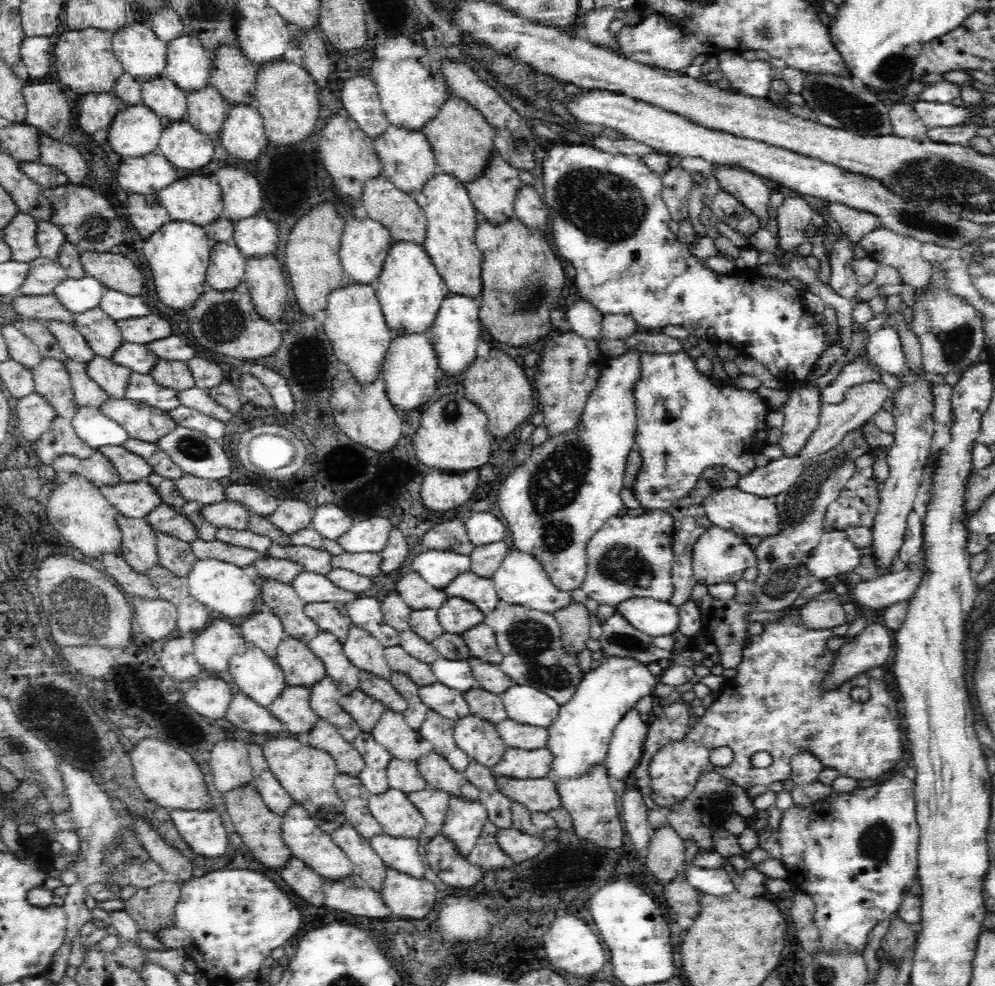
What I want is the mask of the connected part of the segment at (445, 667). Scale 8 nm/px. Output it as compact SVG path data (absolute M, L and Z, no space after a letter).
M440 657L432 662L431 669L437 682L462 693L479 686L478 679L474 678L468 659L448 660L448 658Z

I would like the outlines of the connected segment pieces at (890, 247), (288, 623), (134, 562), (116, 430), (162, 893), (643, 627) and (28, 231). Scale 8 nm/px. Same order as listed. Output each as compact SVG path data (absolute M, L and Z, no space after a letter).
M880 227L866 233L858 244L868 257L897 268L902 280L917 290L931 279L933 267L921 254L922 243L915 238Z
M265 579L260 589L260 606L273 611L282 621L286 635L310 642L318 631L317 624L305 613L304 601L290 585L276 579Z
M117 517L117 524L122 532L122 558L134 570L147 575L146 570L159 564L156 546L156 532L150 527L147 518Z
M79 406L72 421L78 438L95 450L106 445L120 446L129 438L126 430L102 414L98 407Z
M162 881L147 889L138 889L127 901L124 911L133 919L138 930L146 930L160 936L164 930L176 926L177 902L181 898L181 885Z
M631 598L621 602L621 605L615 608L615 612L623 616L633 628L652 637L672 636L679 628L679 610L668 599Z
M16 213L3 231L5 243L10 247L14 262L29 263L40 256L36 242L37 221L30 214Z

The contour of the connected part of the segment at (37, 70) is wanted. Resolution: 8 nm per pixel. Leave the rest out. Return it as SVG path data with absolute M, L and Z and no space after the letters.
M32 36L24 38L20 48L21 60L29 72L30 81L44 80L52 70L54 48L50 38Z

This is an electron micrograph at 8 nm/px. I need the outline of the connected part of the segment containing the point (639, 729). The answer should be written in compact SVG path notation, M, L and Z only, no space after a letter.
M632 706L613 730L605 760L610 779L627 781L626 777L632 777L633 770L642 758L647 732L646 722Z

